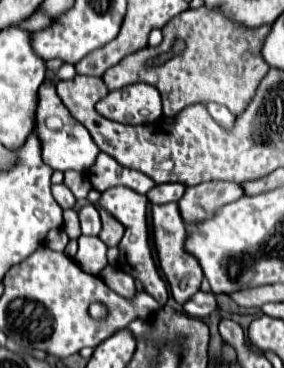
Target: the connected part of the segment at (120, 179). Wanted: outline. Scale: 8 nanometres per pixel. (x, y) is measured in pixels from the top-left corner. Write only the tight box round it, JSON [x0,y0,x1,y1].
[87,153,155,193]

